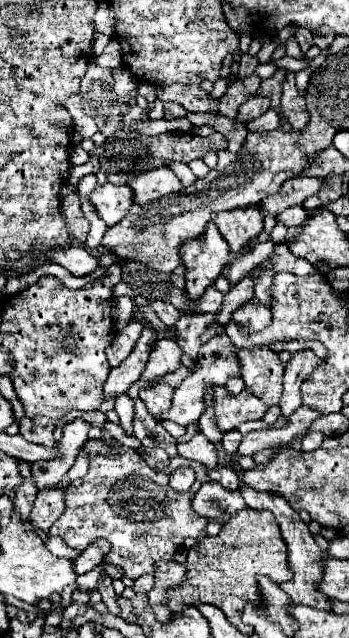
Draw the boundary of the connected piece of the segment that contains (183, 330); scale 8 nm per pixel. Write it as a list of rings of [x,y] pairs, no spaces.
[[[190,313],[190,315],[182,315],[176,323],[178,345],[184,349],[184,353],[190,353],[194,361],[198,361],[198,355],[196,351],[188,351],[188,349],[200,349],[204,341],[224,331],[224,327],[214,327],[214,319],[216,315],[210,313]]]

